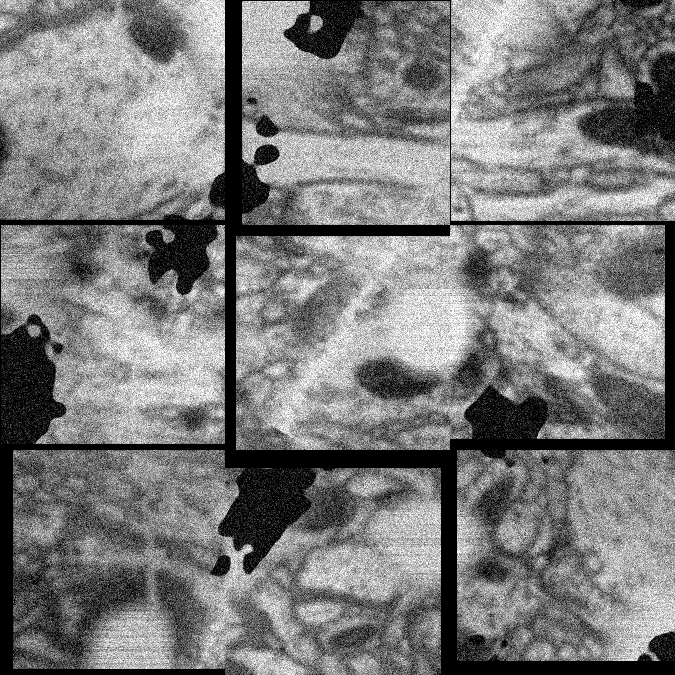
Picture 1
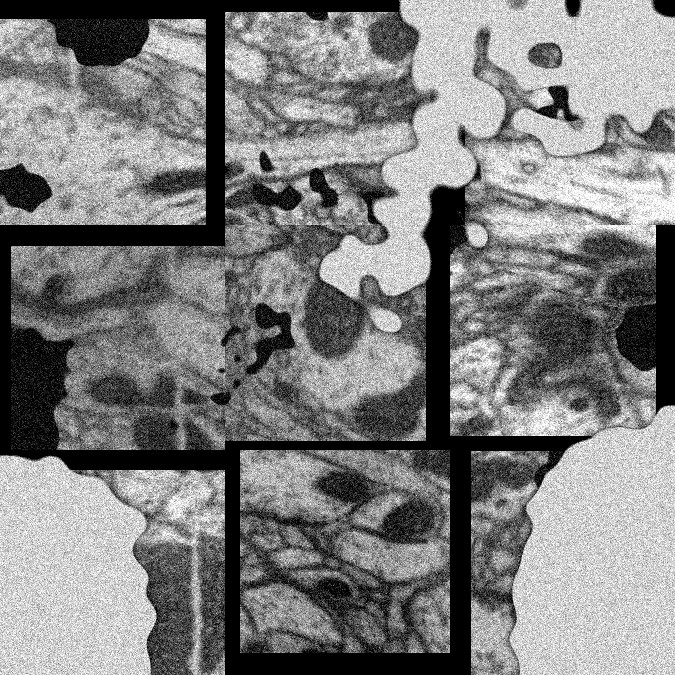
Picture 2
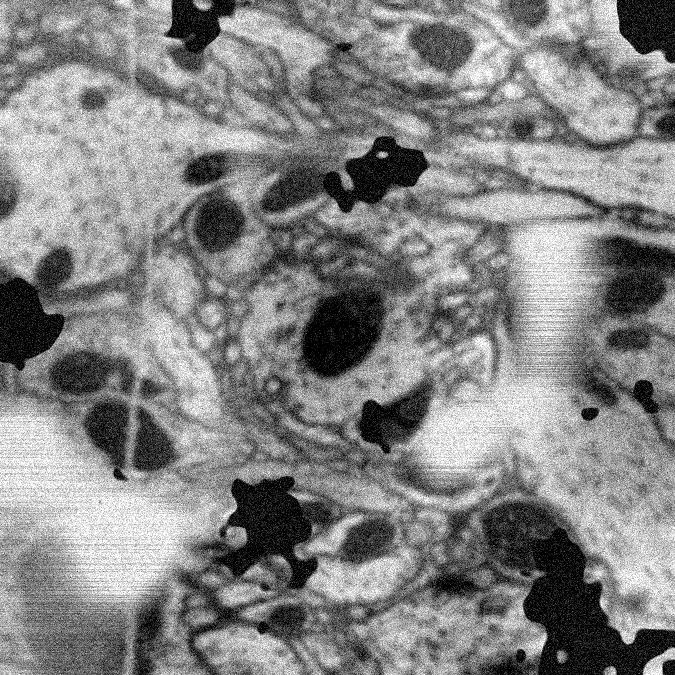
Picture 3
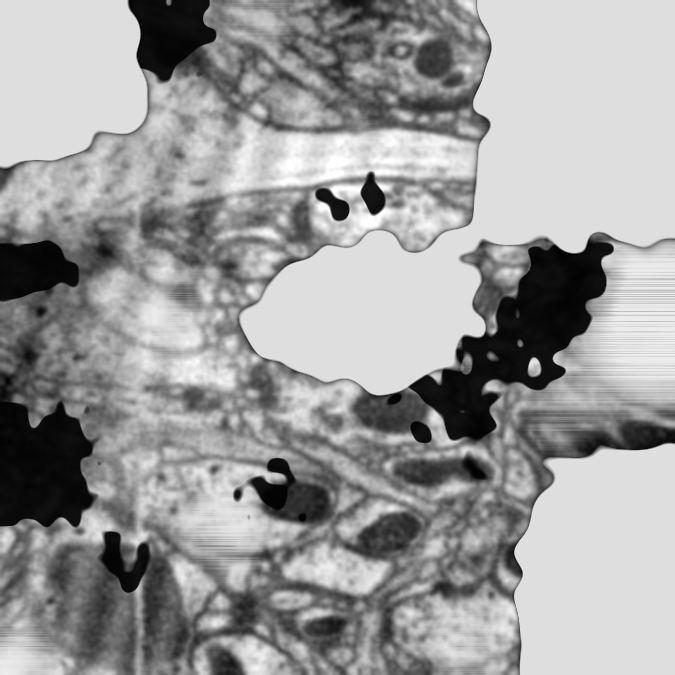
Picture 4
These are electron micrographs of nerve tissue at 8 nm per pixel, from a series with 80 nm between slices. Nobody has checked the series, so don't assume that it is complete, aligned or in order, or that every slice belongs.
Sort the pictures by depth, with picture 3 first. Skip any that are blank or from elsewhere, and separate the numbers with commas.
3, 2, 4, 1

